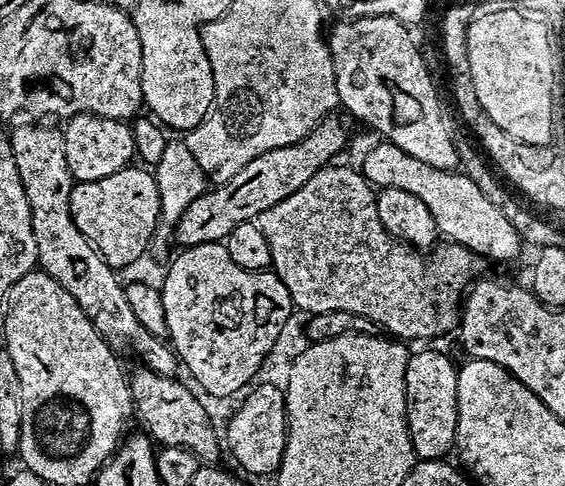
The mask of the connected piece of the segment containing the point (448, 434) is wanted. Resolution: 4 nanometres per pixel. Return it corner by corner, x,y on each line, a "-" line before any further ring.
437,349
410,352
405,372
405,421
409,425
409,438
413,452
420,460
439,461
448,458
457,444
457,371
458,366
445,353

